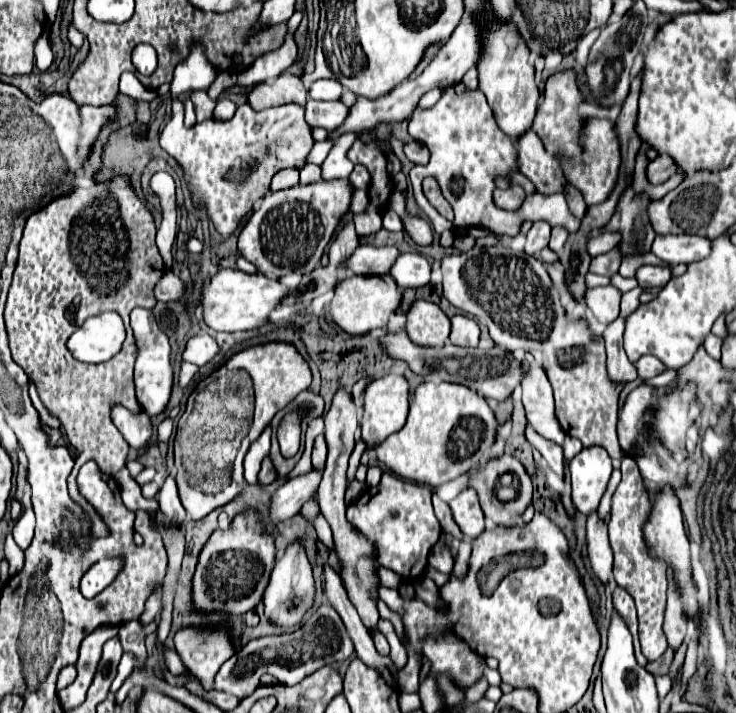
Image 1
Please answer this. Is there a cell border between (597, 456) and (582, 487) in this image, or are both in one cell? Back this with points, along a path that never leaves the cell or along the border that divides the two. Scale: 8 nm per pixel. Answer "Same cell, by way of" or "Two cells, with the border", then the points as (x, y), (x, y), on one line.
Same cell, by way of (589, 472)

